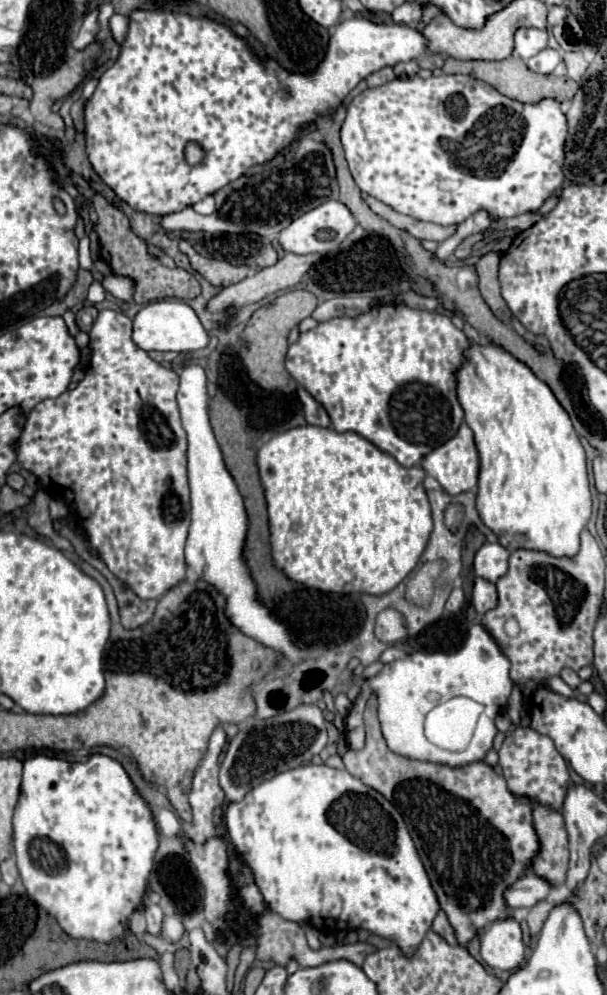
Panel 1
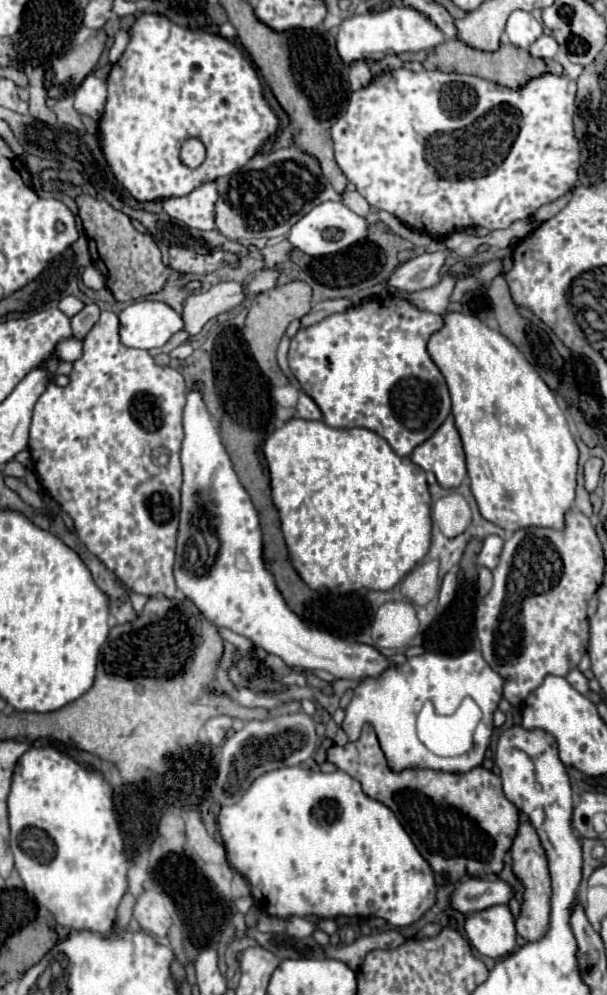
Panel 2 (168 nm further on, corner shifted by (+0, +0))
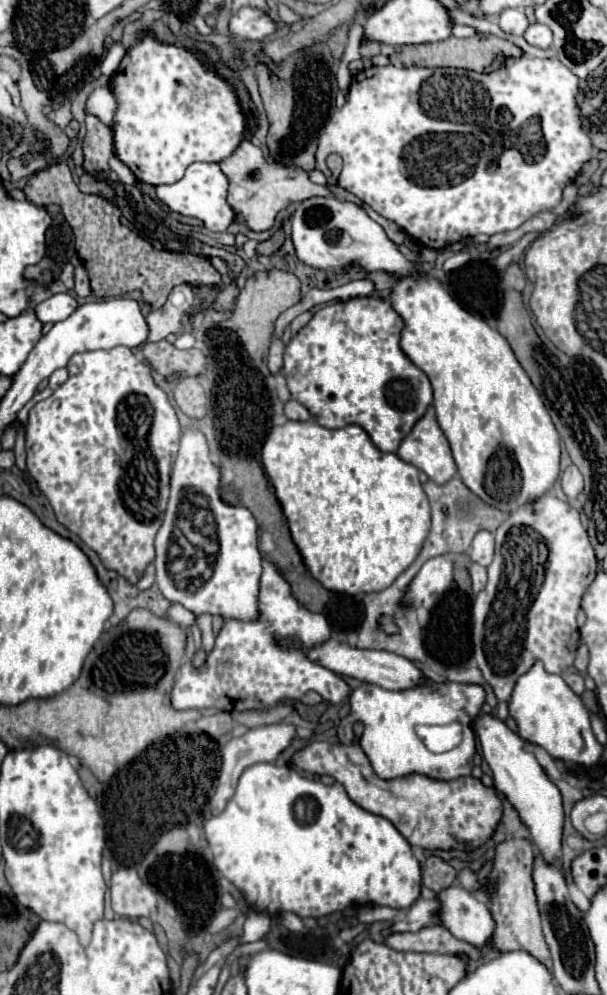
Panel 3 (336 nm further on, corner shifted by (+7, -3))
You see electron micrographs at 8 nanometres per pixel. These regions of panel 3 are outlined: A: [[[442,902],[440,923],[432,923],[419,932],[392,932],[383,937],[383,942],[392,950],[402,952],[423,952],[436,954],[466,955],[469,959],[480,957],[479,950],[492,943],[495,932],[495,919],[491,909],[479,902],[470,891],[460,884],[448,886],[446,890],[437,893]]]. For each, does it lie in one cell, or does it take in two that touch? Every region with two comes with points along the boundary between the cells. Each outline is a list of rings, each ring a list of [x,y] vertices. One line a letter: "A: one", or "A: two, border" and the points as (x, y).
A: two, border (439, 923), (444, 925), (455, 937), (473, 945), (478, 950)

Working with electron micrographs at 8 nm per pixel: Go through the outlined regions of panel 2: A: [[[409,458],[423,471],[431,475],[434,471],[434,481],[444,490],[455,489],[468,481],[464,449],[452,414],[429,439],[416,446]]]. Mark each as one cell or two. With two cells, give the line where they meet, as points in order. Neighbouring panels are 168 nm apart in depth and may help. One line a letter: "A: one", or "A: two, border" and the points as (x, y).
A: one

